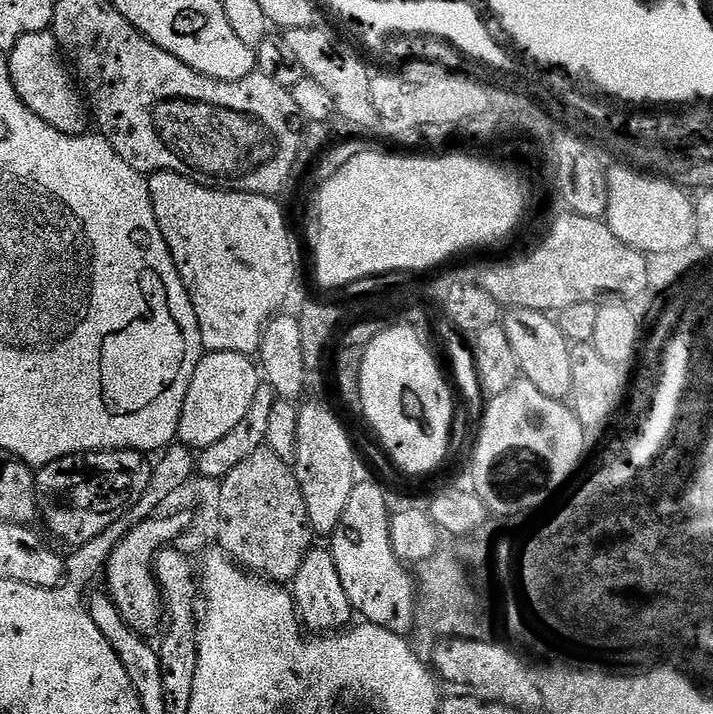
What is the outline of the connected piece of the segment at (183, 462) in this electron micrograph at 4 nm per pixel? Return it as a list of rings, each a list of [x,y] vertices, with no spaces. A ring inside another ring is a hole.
[[[176,442],[169,445],[160,456],[159,462],[153,465],[153,470],[150,482],[147,483],[146,490],[139,496],[138,500],[133,504],[128,513],[124,513],[110,524],[97,537],[92,538],[90,542],[82,545],[77,545],[65,557],[65,577],[67,585],[71,588],[79,588],[81,590],[87,589],[86,586],[105,569],[108,563],[110,553],[117,546],[117,542],[122,539],[131,530],[134,525],[140,524],[142,521],[153,517],[158,503],[167,497],[169,493],[175,491],[177,487],[184,484],[186,480],[194,476],[196,470],[196,456],[195,453],[188,448],[187,445]]]

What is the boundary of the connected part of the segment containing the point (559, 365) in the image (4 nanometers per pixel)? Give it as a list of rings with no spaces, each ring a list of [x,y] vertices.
[[[514,308],[505,313],[502,323],[518,357],[523,377],[532,381],[542,394],[565,401],[572,393],[571,345],[557,321],[545,312]]]

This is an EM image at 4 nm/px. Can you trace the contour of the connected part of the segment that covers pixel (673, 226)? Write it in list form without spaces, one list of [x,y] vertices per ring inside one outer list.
[[[620,171],[612,174],[612,184],[612,216],[606,223],[618,238],[622,238],[622,242],[626,242],[626,246],[639,252],[661,255],[672,252],[672,248],[684,248],[684,244],[692,240],[692,209],[680,192]]]

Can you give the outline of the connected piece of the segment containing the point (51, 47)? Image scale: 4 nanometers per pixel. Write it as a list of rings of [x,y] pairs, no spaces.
[[[51,31],[26,34],[10,49],[8,58],[10,78],[20,101],[38,118],[42,118],[59,132],[71,136],[83,136],[89,131],[90,104],[64,55],[64,50]]]

